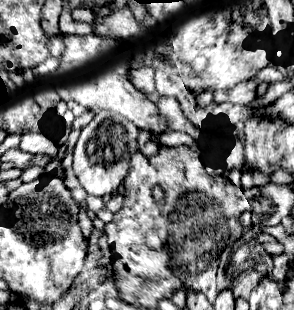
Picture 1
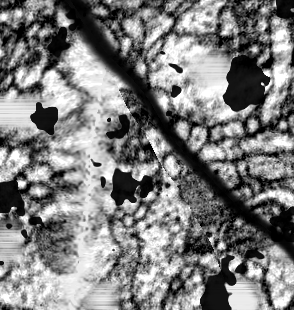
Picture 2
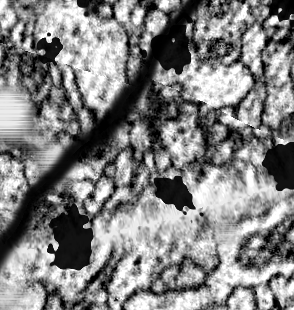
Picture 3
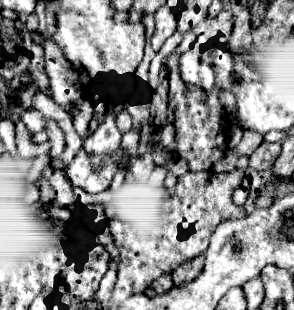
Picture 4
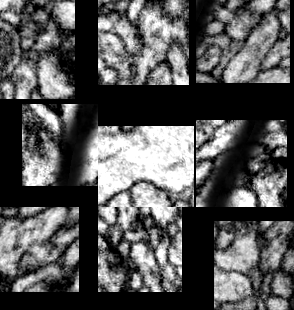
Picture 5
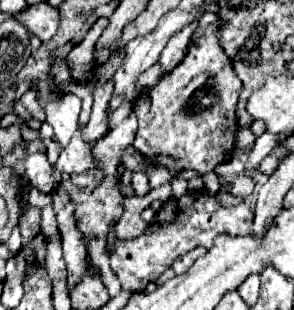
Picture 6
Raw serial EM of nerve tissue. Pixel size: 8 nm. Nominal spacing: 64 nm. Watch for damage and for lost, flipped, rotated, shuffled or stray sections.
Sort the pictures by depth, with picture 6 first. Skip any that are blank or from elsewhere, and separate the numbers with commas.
6, 5, 4, 3, 2, 1

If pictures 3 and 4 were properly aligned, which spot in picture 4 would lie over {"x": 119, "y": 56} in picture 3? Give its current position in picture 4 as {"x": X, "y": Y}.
{"x": 134, "y": 55}

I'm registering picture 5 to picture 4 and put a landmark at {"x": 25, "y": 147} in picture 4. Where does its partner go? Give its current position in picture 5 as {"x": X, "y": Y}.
{"x": 123, "y": 239}

